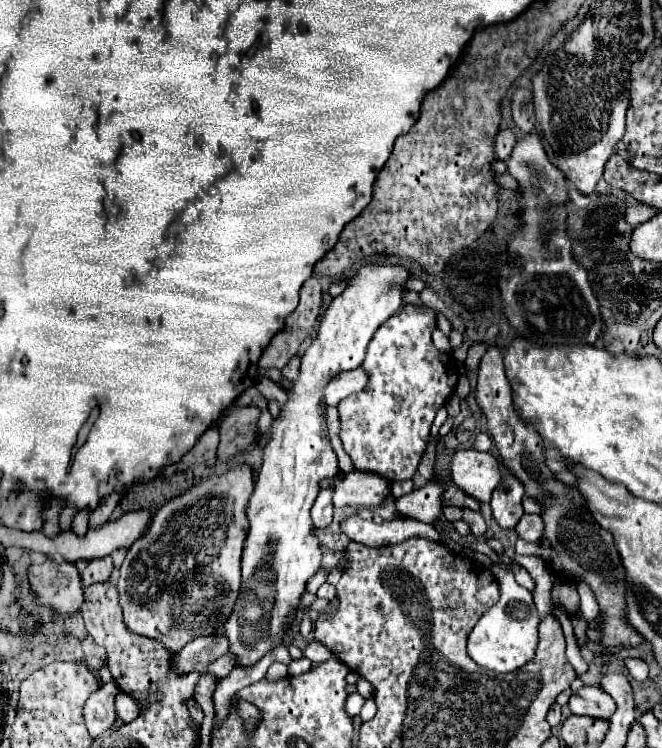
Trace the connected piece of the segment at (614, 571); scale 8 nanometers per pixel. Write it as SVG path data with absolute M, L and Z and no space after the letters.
M489 348L489 362L479 364L475 400L487 418L489 434L493 436L493 442L503 458L503 464L513 472L513 476L517 476L525 484L525 492L529 496L535 496L537 500L547 504L545 512L541 514L545 520L543 538L539 542L525 542L519 538L515 544L515 552L517 554L537 554L549 564L549 568L555 574L561 570L573 572L581 576L593 588L595 598L601 606L601 614L605 616L605 622L601 626L603 630L601 644L625 646L625 648L641 644L643 638L639 638L635 630L627 630L629 626L625 626L625 614L623 614L625 610L625 602L623 602L625 570L621 570L621 562L619 562L617 548L613 546L613 538L607 530L601 530L599 526L595 526L593 518L589 518L583 498L571 486L555 482L551 472L545 468L543 440L533 426L523 422L519 410L515 410L513 390L505 376L503 358L497 348Z

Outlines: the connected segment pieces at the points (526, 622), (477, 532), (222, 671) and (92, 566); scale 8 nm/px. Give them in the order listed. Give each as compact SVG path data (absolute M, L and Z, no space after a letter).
M492 565L491 571L499 582L501 598L497 606L489 608L471 630L467 640L467 654L479 666L489 668L493 672L513 672L533 658L537 648L537 626L541 616L533 604L531 592L515 582L511 570Z
M463 508L463 520L469 524L473 536L483 536L485 534L487 526L485 526L485 520L483 520L483 516L479 512L475 512L471 508Z
M223 654L221 658L217 658L217 662L213 662L213 666L209 666L209 674L215 674L217 678L227 676L235 666L235 656L233 654Z
M103 558L103 560L91 560L87 564L87 568L81 572L81 582L83 586L91 586L97 582L107 582L113 570L113 562L111 558Z

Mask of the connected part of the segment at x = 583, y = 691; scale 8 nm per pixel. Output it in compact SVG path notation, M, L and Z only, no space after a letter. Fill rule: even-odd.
M583 686L569 698L569 708L573 714L587 714L595 718L611 718L615 710L613 698L599 686Z

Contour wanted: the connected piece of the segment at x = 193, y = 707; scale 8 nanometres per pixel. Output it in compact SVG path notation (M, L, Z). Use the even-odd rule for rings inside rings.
M193 698L185 700L185 706L187 706L189 712L191 712L191 718L193 718L195 726L197 726L197 732L201 732L201 724L203 724L203 710L201 710L201 706L199 706Z

